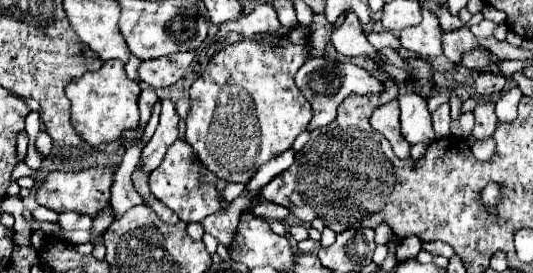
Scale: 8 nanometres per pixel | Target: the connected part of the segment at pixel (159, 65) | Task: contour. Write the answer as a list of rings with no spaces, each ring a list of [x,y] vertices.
[[[179,52],[159,60],[147,60],[139,66],[139,80],[151,88],[167,88],[183,78],[197,52]]]

